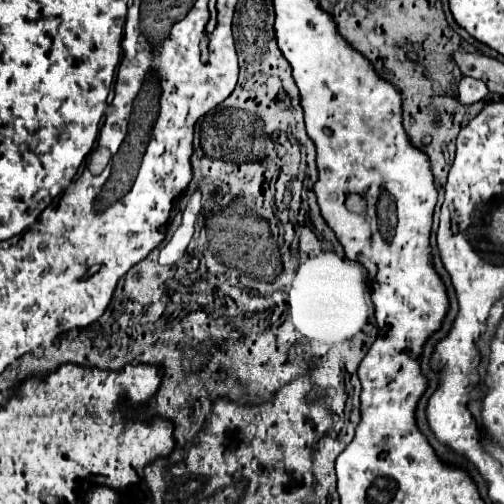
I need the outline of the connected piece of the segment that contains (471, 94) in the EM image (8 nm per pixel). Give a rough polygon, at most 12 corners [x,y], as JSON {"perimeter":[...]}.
{"perimeter":[[463,76],[461,104],[481,100],[489,90],[481,80]]}

